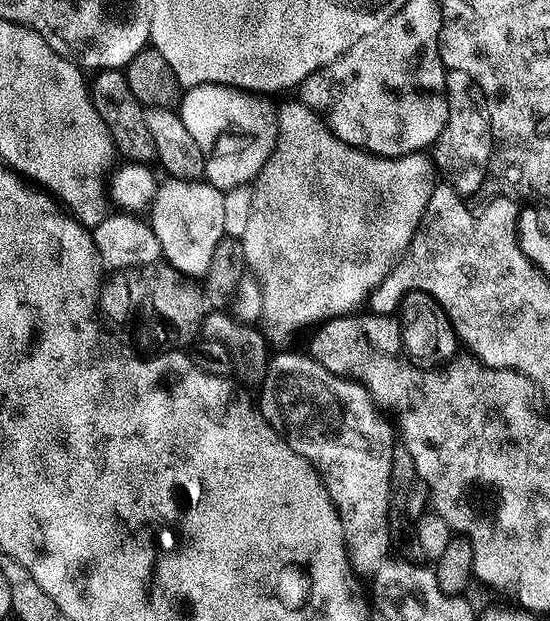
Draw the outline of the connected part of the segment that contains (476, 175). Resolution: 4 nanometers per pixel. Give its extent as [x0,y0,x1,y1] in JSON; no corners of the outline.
[429,69,493,195]

